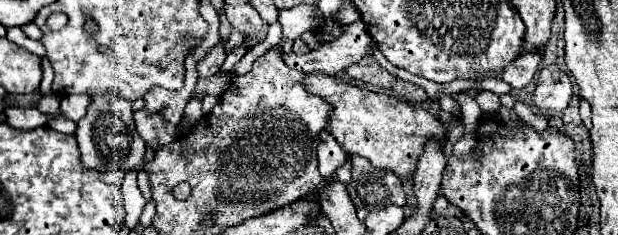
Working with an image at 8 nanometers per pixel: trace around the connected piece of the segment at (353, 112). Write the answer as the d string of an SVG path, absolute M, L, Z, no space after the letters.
M317 71L305 75L303 85L307 87L309 93L323 97L333 107L333 111L329 115L329 121L327 121L327 131L345 147L345 151L349 151L351 155L367 157L375 167L393 169L395 175L399 175L401 179L413 177L413 167L417 165L417 159L421 157L421 147L425 145L425 139L433 139L433 135L441 135L441 121L439 119L435 119L425 109L413 107L413 105L409 105L405 101L399 101L391 95L359 89L359 87L343 81L341 77L331 77L327 73L317 73Z

